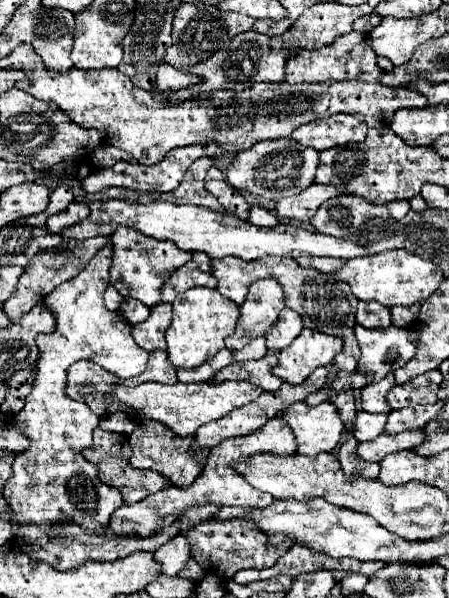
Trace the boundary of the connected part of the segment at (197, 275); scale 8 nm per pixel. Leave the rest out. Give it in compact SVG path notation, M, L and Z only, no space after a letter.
M189 262L183 268L179 268L179 272L175 272L175 276L171 276L171 280L167 280L167 288L163 288L163 302L173 302L185 290L197 288L197 286L217 288L217 280L215 280L215 276L201 272L195 262Z

